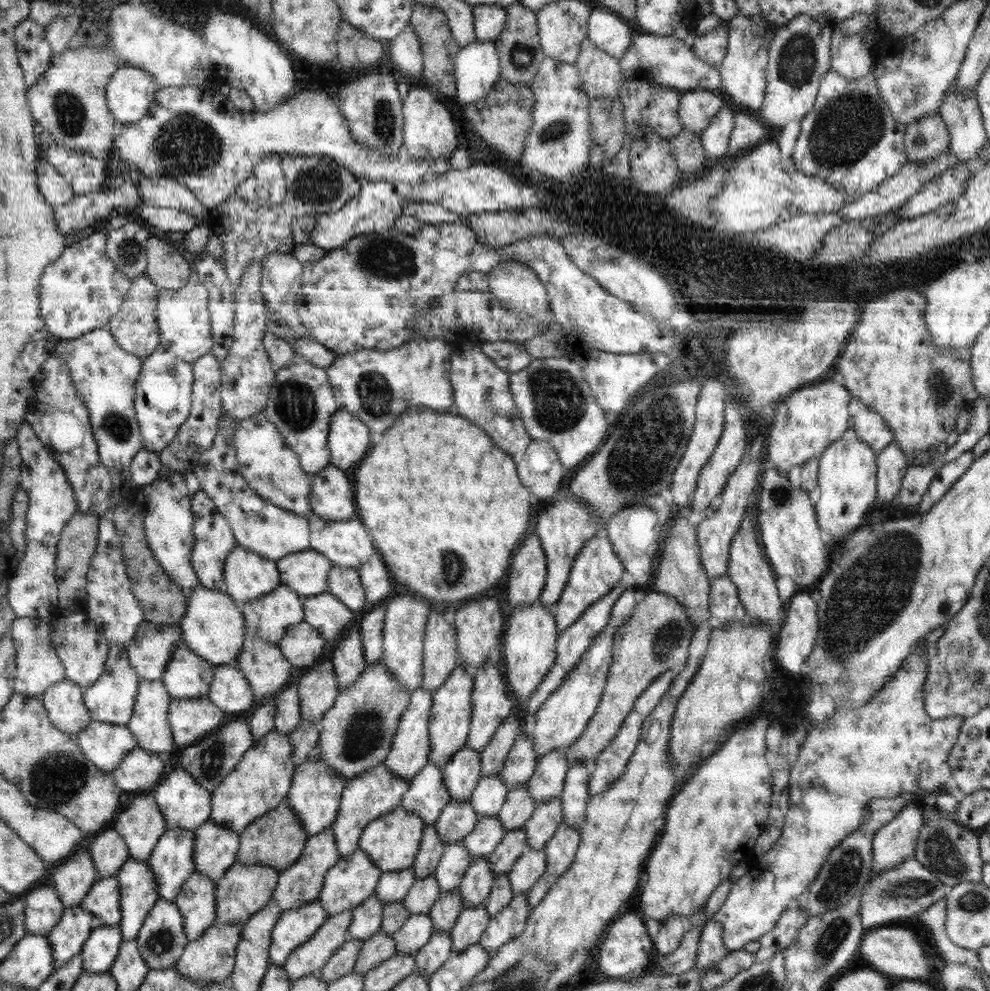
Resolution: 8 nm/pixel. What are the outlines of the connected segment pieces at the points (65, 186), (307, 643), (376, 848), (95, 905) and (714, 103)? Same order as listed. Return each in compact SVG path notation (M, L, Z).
M40 162L36 168L36 184L44 198L53 206L63 205L72 201L73 190L71 184L60 174L56 174L56 169L49 164Z
M302 621L290 625L277 645L292 666L304 669L312 667L322 656L326 642L311 624Z
M401 805L392 812L372 820L361 832L358 849L362 849L376 867L382 872L396 872L413 867L414 860L420 850L420 843L425 822L419 814L408 812Z
M115 876L99 878L79 904L84 910L89 910L96 920L96 926L105 924L114 926L121 919L120 885Z
M682 91L677 113L684 129L700 133L725 104L726 98L717 92Z

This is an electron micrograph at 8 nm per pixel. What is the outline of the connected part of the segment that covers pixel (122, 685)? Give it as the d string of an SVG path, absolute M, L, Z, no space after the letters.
M110 645L103 673L96 679L96 682L84 688L84 704L89 710L92 721L119 726L127 726L130 722L140 678L128 662L124 654L125 650L124 646Z

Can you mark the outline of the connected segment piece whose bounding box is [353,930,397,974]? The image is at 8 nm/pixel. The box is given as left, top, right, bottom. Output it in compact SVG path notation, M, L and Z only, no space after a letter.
M379 930L362 945L353 970L365 974L370 967L374 967L387 958L396 955L395 948L396 943L393 936L388 936L385 932Z

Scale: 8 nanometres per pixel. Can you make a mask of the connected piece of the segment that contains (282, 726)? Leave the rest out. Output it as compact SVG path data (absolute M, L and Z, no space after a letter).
M292 683L275 697L276 718L273 730L280 735L290 735L300 725L300 699L298 685Z

